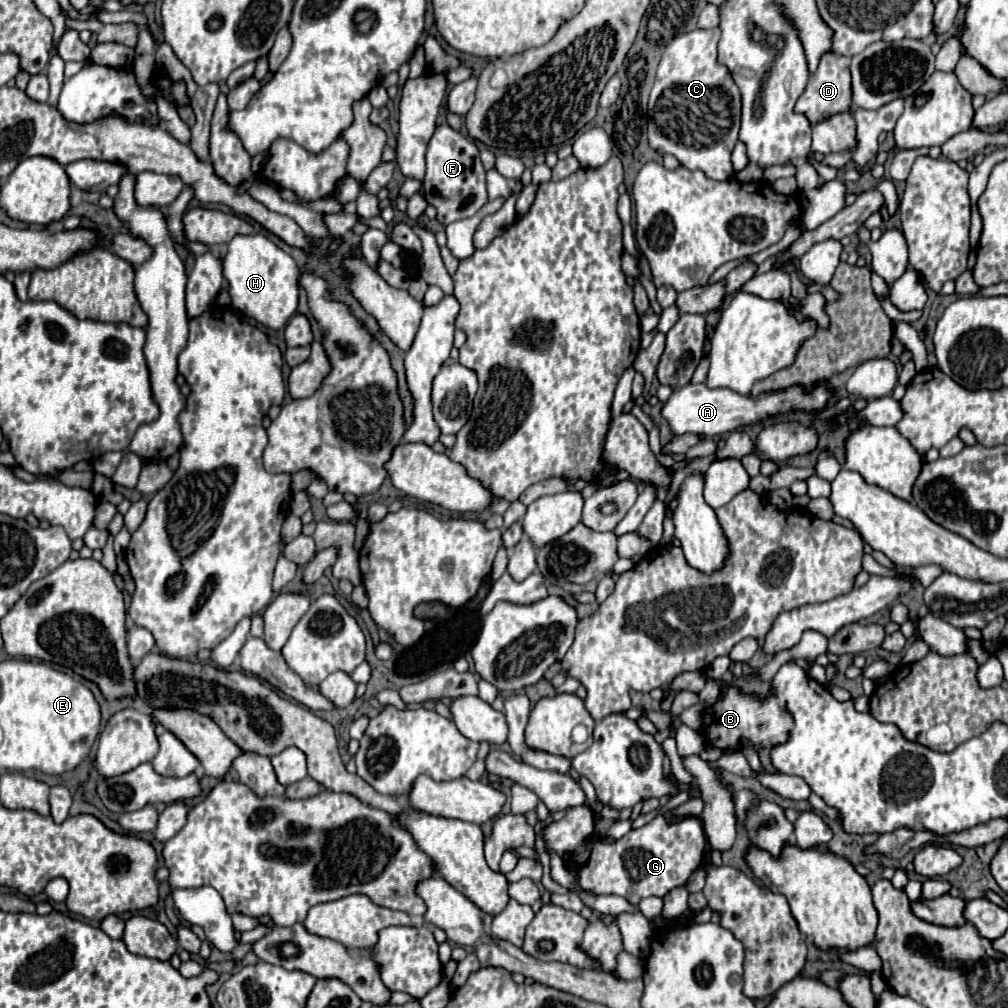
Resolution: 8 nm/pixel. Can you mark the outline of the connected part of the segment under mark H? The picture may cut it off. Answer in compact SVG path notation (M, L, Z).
M262 234L234 236L228 242L228 252L222 260L222 276L228 282L232 308L248 318L254 318L266 328L278 330L286 326L298 306L298 266L272 240Z

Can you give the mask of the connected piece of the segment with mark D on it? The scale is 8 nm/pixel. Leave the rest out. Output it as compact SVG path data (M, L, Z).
M834 52L822 56L816 74L810 76L796 110L802 112L812 124L822 118L842 112L852 106L850 86L850 58Z

